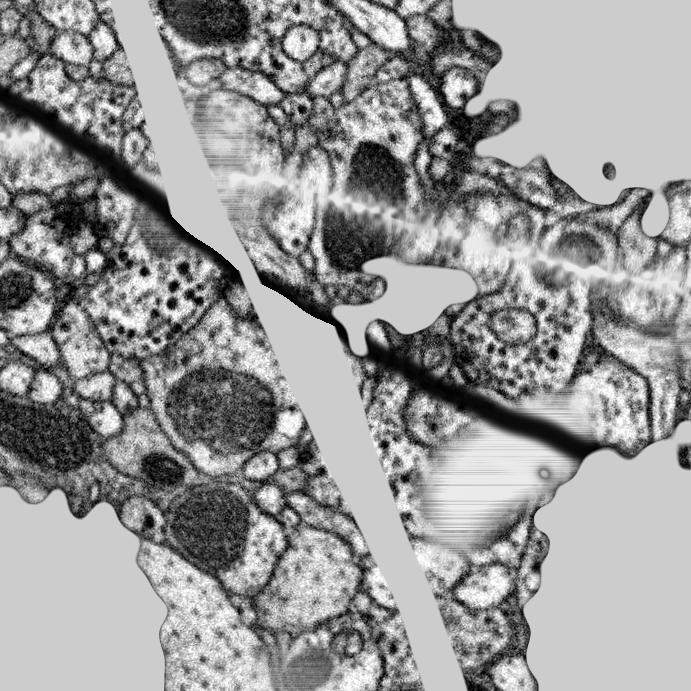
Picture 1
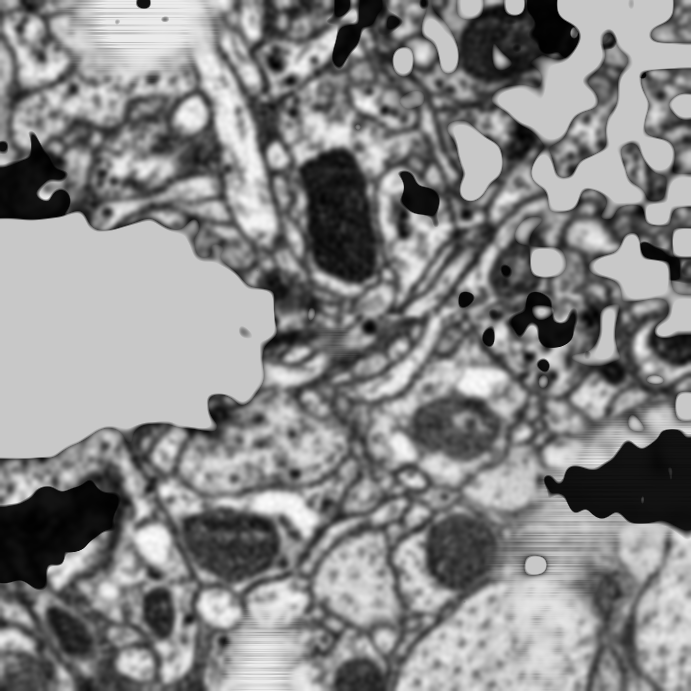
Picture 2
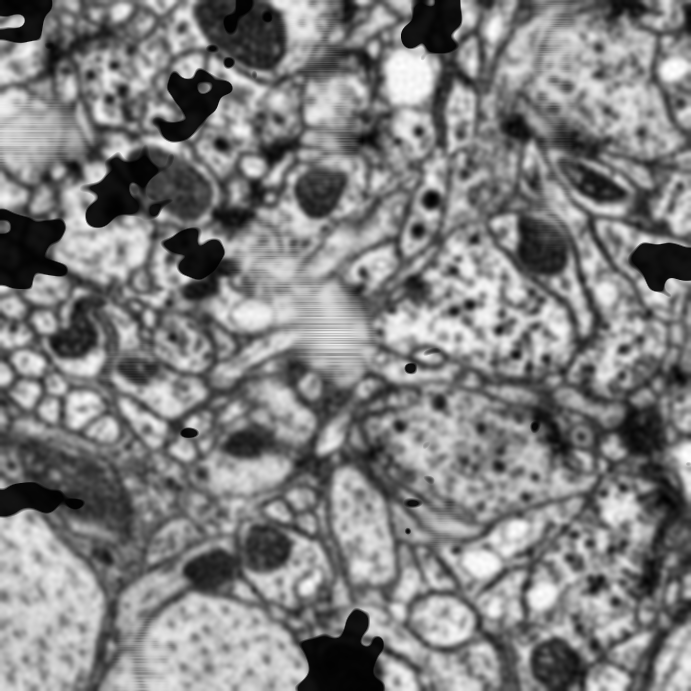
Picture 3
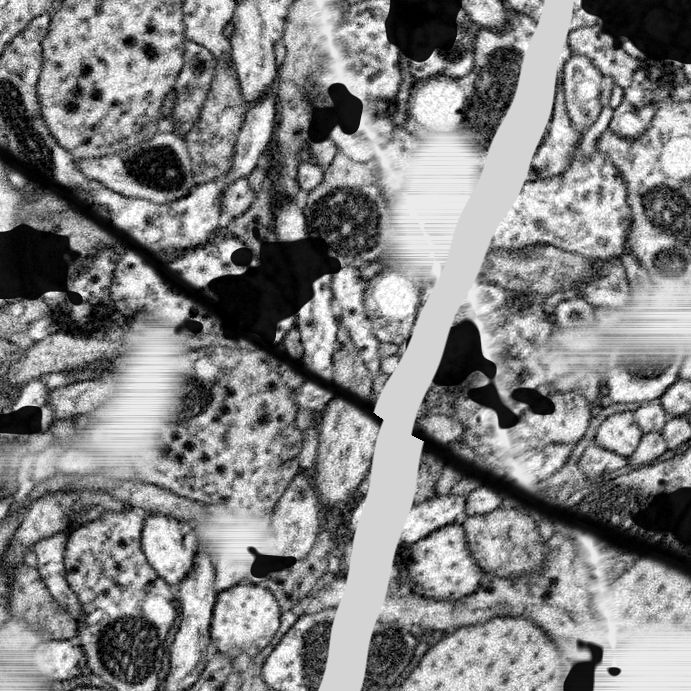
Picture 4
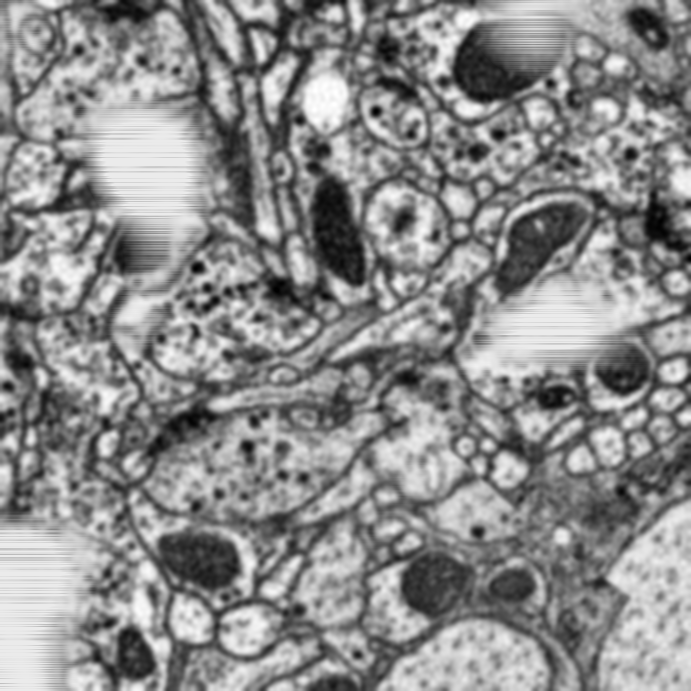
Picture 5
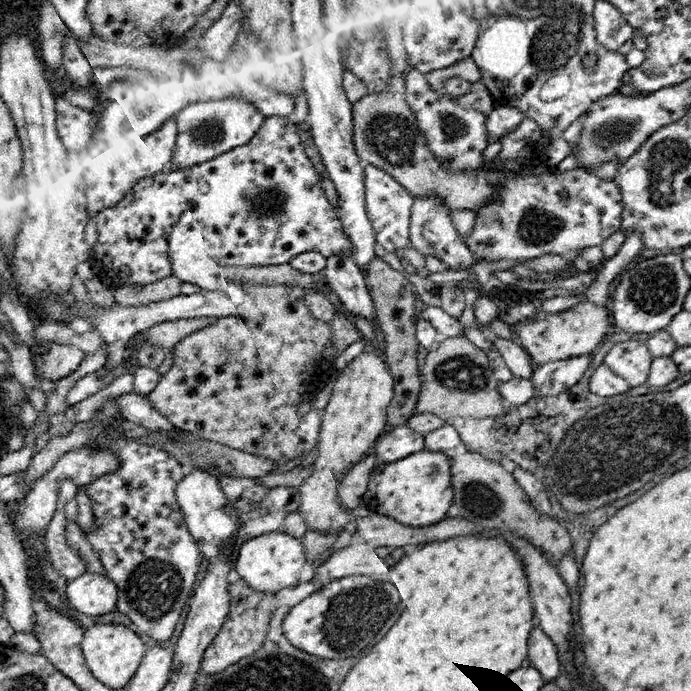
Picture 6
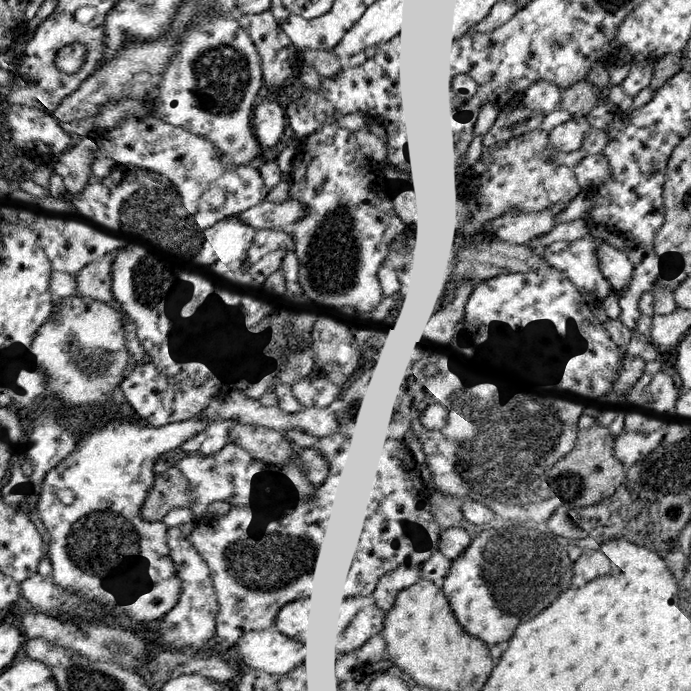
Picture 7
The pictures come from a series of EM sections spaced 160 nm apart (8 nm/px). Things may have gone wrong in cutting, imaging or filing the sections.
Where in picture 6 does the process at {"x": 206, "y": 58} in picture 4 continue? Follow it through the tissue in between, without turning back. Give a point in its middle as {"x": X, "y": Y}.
{"x": 217, "y": 42}

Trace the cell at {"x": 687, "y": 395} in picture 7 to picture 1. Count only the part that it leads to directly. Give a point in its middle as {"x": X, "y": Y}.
{"x": 40, "y": 347}

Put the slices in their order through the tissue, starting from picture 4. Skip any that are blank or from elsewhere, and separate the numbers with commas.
4, 6, 3, 5, 2, 1, 7

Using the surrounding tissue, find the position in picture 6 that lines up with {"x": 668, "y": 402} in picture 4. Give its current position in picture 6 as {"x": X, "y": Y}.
{"x": 672, "y": 338}

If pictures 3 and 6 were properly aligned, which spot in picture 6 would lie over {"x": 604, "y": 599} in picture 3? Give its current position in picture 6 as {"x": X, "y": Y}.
{"x": 115, "y": 509}

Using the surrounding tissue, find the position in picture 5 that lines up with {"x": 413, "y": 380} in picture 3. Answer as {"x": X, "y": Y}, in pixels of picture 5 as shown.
{"x": 300, "y": 401}

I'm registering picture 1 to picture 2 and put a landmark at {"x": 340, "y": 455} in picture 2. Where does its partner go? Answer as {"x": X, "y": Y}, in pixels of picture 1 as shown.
{"x": 386, "y": 415}

